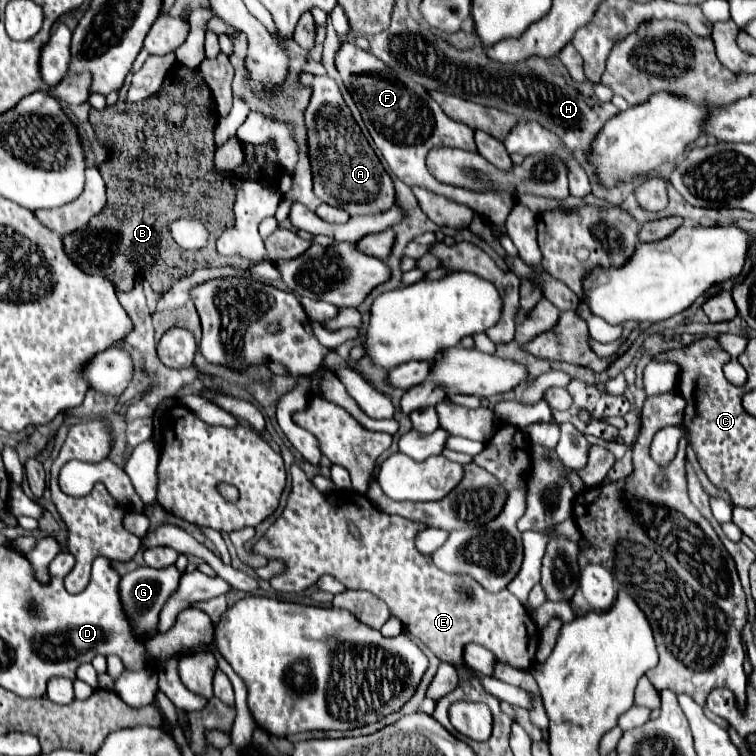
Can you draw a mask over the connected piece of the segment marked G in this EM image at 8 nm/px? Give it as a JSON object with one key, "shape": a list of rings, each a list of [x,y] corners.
{"shape":[[[141,566],[129,574],[125,574],[121,578],[121,598],[123,598],[123,606],[127,610],[127,616],[133,620],[135,624],[135,632],[139,636],[143,634],[151,634],[157,628],[159,622],[159,614],[165,606],[165,602],[177,592],[179,588],[179,580],[181,580],[181,572],[177,570],[177,566],[167,566],[167,568],[149,568],[149,566]]]}

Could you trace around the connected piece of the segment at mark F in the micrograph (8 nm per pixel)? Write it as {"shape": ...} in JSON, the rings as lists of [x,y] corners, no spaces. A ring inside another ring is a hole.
{"shape":[[[343,42],[335,54],[335,66],[341,74],[341,80],[349,94],[353,96],[363,122],[383,154],[385,162],[389,164],[391,172],[405,182],[407,186],[421,186],[425,190],[431,190],[439,196],[445,196],[453,202],[465,204],[471,210],[479,212],[483,218],[489,218],[491,224],[503,226],[505,218],[511,212],[511,206],[515,200],[509,194],[499,192],[471,192],[465,188],[455,188],[437,182],[425,164],[425,158],[431,148],[461,148],[461,150],[477,150],[473,142],[473,130],[461,122],[455,122],[443,114],[439,104],[431,100],[427,90],[423,86],[409,86],[403,84],[397,74],[379,58],[375,58],[371,52],[365,52],[357,48],[351,42]]]}

